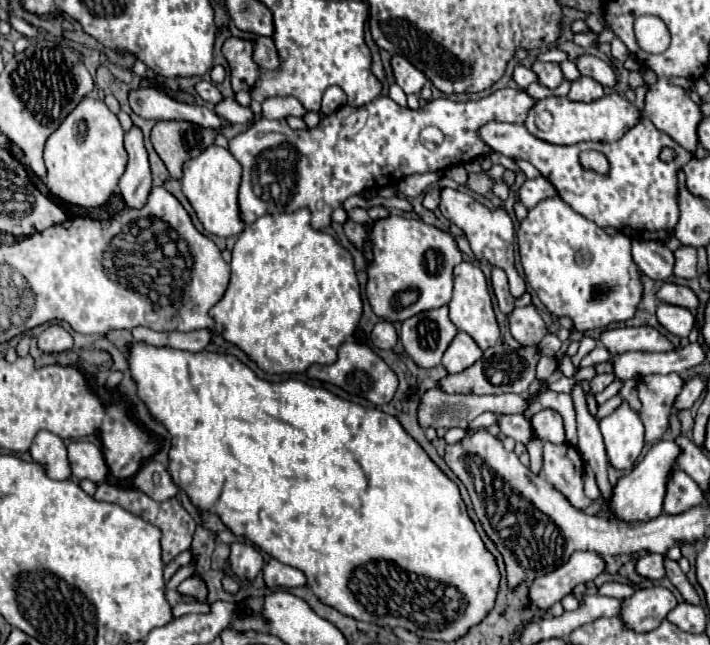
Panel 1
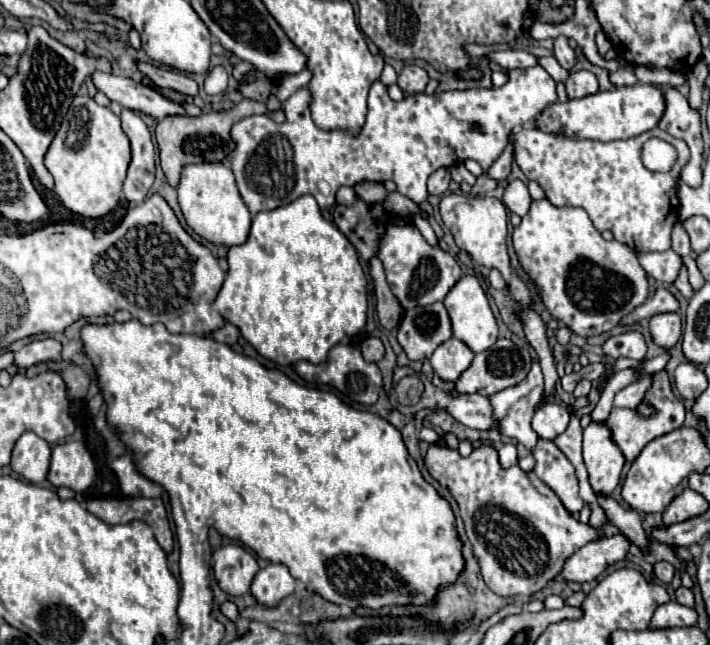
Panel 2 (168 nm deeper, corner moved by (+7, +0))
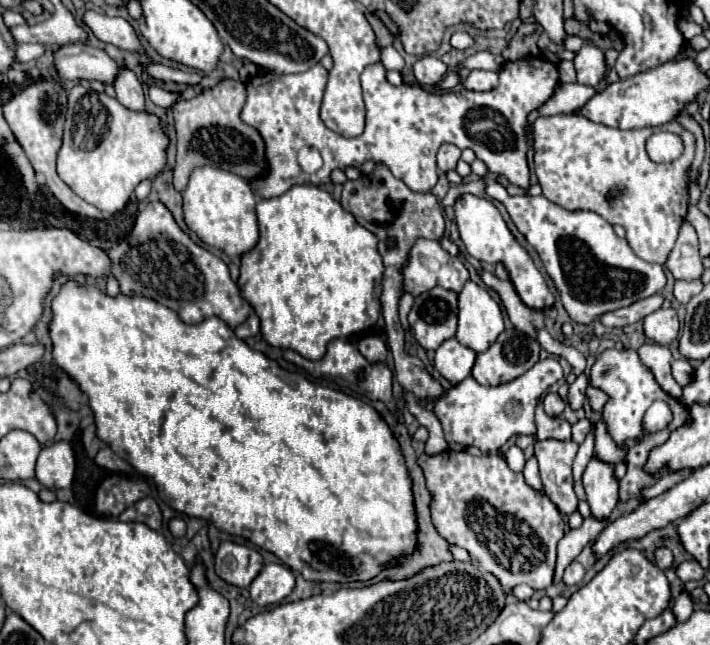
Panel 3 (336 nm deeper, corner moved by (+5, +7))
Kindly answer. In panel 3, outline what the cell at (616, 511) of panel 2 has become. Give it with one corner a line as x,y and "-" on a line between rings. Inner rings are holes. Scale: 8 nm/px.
666,548
656,550
656,564
658,564
658,568
662,568
662,570
672,568
672,564
674,564
674,556
672,556
672,552
666,550

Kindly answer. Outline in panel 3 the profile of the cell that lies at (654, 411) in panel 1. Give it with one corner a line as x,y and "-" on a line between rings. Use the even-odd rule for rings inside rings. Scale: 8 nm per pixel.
600,420
596,422
596,430
594,430
594,456
596,456
598,460
604,460
606,464
618,464
618,462
624,462
626,448
628,448
628,444
626,444
624,448
618,448
618,446
614,444
614,440
610,438
608,430
606,430
606,424
604,424
604,422
600,422

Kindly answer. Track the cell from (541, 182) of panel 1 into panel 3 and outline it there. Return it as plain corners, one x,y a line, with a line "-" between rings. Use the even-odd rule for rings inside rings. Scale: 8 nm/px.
544,56
506,62
498,88
490,92
460,88
446,94
430,94
418,86
392,86
386,80
384,66
372,64
362,72
366,128
356,138
344,138
332,132
320,118
320,104
326,88
326,70
322,64
288,76
278,76
274,72
252,76
246,82
248,100
242,110
242,120
262,134
270,170
266,178
254,180
250,186
260,196
274,198
298,182
314,186
324,184
330,180
334,168
360,168
366,160
374,160
384,162
392,174
414,192
428,192
436,184
436,152
440,144
450,142
474,150
488,172
506,176
512,184
528,188
530,168
526,156
534,142
532,132
528,132
528,116
554,94
558,84
558,68
554,62
546,62
-
304,146
320,150
324,158
324,166
308,176
308,180
300,178
302,170
296,160
298,150

